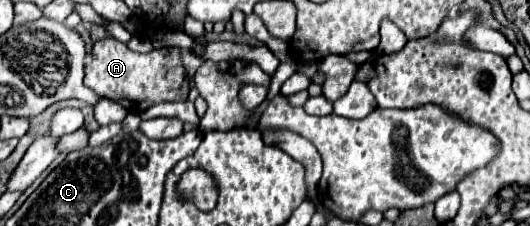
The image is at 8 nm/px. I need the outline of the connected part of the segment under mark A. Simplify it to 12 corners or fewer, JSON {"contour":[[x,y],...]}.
{"contour":[[92,46],[84,86],[134,114],[188,98],[178,48]]}

